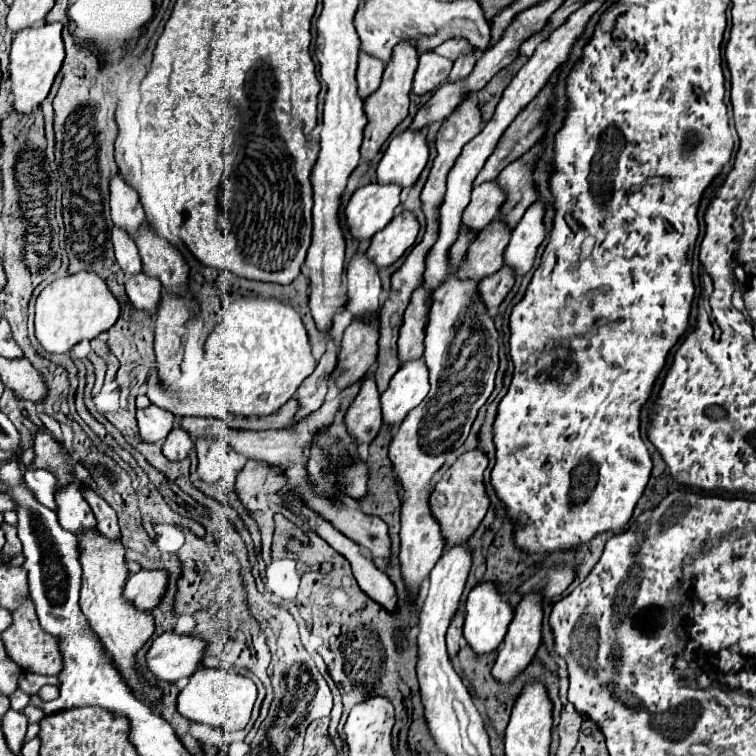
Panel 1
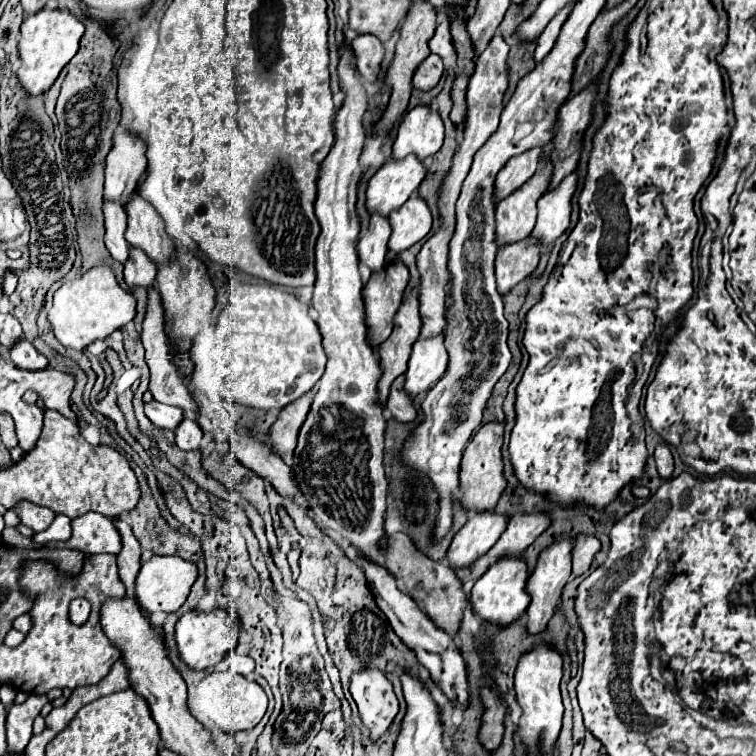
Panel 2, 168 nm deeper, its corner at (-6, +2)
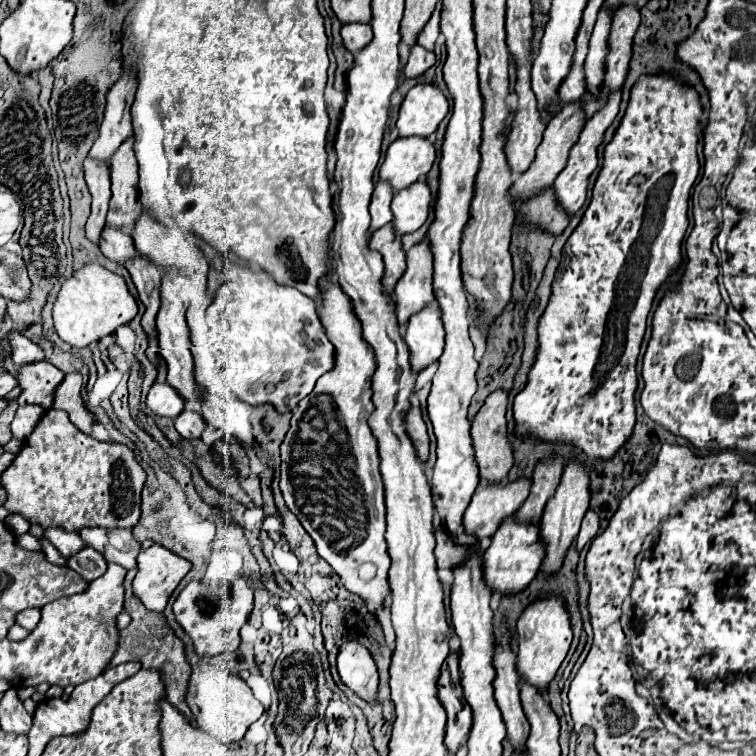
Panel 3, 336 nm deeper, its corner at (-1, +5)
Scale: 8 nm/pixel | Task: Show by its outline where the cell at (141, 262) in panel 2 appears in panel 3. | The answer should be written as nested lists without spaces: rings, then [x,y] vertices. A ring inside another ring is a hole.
[[[108,226],[104,228],[104,244],[100,244],[100,250],[106,258],[110,258],[118,264],[134,260],[138,256],[132,236],[126,232],[120,232],[116,228],[108,228]]]

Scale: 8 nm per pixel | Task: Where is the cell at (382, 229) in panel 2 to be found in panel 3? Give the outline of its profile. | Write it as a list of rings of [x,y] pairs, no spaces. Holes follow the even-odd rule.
[[[378,180],[376,188],[374,188],[374,194],[372,194],[372,202],[370,202],[372,224],[368,228],[368,236],[372,236],[376,232],[376,228],[380,230],[388,222],[392,222],[392,210],[390,210],[392,196],[394,196],[392,188],[388,188],[388,184],[380,184],[380,180]]]

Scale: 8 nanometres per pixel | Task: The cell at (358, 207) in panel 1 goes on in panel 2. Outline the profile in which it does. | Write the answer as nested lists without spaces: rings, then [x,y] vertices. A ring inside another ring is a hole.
[[[407,155],[401,161],[389,157],[369,181],[367,209],[371,213],[379,211],[381,215],[389,215],[399,209],[413,191],[417,191],[425,175],[427,169],[415,155]]]

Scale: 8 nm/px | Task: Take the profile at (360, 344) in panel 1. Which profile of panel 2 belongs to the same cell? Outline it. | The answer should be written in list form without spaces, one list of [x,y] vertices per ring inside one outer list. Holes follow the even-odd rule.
[[[393,259],[381,275],[371,275],[363,289],[365,299],[365,313],[367,313],[367,327],[369,327],[369,341],[373,347],[383,343],[391,329],[393,329],[393,315],[397,313],[403,291],[409,283],[409,271],[399,261]]]

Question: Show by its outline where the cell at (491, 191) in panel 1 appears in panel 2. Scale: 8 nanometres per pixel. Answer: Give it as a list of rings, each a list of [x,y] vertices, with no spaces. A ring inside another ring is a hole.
[[[533,147],[533,149],[525,151],[525,153],[521,153],[521,155],[511,157],[507,161],[507,165],[497,175],[497,181],[495,181],[497,199],[507,197],[517,187],[521,187],[525,183],[525,179],[529,179],[537,171],[541,155],[543,155],[543,147]]]

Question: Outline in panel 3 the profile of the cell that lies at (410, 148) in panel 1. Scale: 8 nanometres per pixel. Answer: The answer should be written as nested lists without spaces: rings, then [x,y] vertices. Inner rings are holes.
[[[416,84],[400,106],[396,122],[398,138],[428,138],[448,114],[448,100],[434,84]]]

